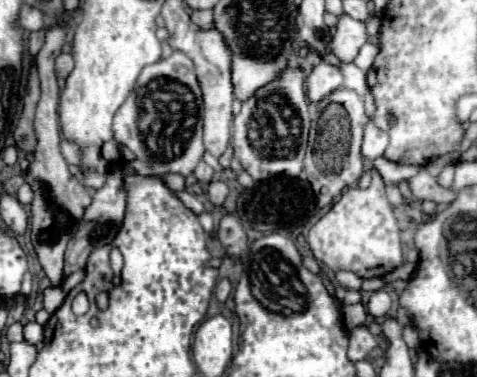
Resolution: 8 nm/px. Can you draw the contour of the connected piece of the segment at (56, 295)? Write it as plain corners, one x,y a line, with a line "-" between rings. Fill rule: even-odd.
60,286
58,288
46,288
46,292
44,292
44,308
46,308
46,312
54,314
60,308
60,304
64,302
64,296
66,294
60,290

